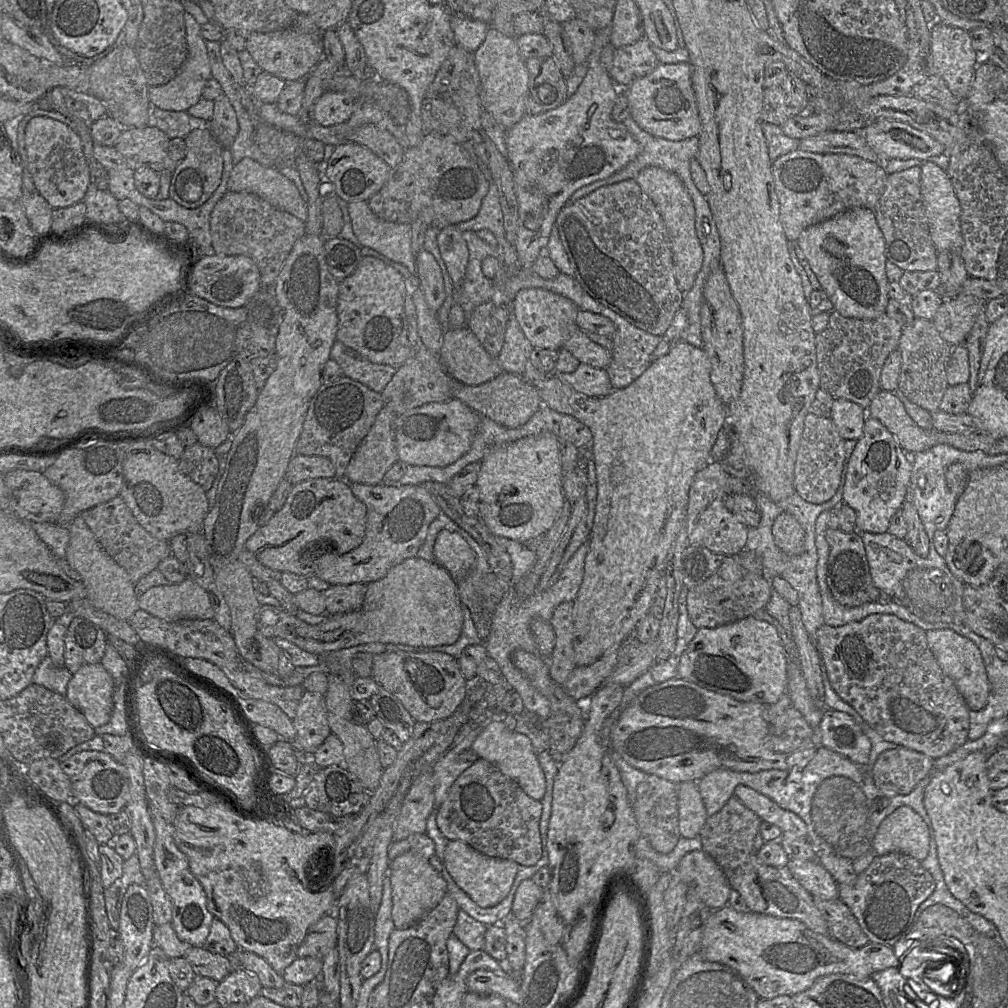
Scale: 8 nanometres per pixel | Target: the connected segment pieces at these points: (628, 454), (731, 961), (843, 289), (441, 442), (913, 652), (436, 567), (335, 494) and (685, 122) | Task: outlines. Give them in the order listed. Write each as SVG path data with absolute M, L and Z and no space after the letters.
M685 341L678 342L668 354L653 361L638 379L627 387L614 390L603 398L588 397L576 391L568 383L562 381L557 372L547 374L542 379L531 381L537 389L542 403L551 409L573 416L585 424L593 436L592 457L595 462L597 478L597 502L595 517L589 534L589 551L585 558L584 577L573 606L573 649L576 666L587 666L594 663L611 648L621 646L629 637L634 635L638 621L645 616L652 605L655 593L665 565L670 564L681 525L685 519L688 506L690 487L695 475L707 467L711 449L716 442L718 432L728 423L728 408L717 396L710 378L711 364L706 351Z
M728 904L708 911L702 926L700 952L705 960L727 965L737 972L761 999L793 996L810 988L821 976L850 974L863 980L899 965L891 946L869 943L859 949L850 948L810 930L798 920L739 912Z
M853 208L828 220L804 229L797 243L803 251L811 270L815 273L826 297L833 305L833 311L847 318L871 320L885 313L888 296L885 272L885 238L877 224L874 211L868 208Z
M457 398L424 404L396 415L394 432L398 460L414 466L444 467L452 464L469 450L480 417Z
M873 614L867 616L861 621L852 622L843 626L831 627L824 624L817 630L815 647L822 661L824 674L827 676L834 691L842 700L851 705L865 720L865 722L867 722L871 728L881 735L885 741L923 753L933 759L938 759L953 752L969 740L968 732L970 727L970 709L954 682L941 669L935 656L928 647L926 631L922 628L891 614Z
M417 556L408 558L391 568L381 579L367 584L362 606L358 610L326 615L326 619L310 625L281 607L260 605L256 616L259 632L267 638L284 638L304 651L325 656L333 651L368 643L401 644L412 647L432 647L453 644L461 633L463 622L462 604L458 587L446 569L437 562L430 562Z
M334 477L334 478L313 478L313 479L304 480L302 482L293 485L283 507L279 511L277 511L265 525L259 527L257 531L248 538L248 540L245 543L245 549L253 553L257 558L257 560L265 567L268 567L278 572L284 571L284 572L290 572L294 574L294 572L306 573L307 567L309 567L309 563L306 562L313 561L320 556L315 552L313 552L313 546L319 542L332 542L335 547L332 547L331 549L335 550L335 552L340 555L345 554L357 548L362 543L365 536L367 509L365 504L362 501L360 501L357 497L354 496L354 494L350 489L349 483L353 483L353 482L346 481L344 478Z
M689 62L659 63L648 75L634 80L627 88L619 88L626 96L630 116L649 134L682 141L699 136L701 121L692 85L692 67Z

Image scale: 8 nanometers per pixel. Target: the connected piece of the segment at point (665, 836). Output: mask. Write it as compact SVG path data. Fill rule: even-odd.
M648 774L637 786L632 810L641 834L648 839L651 846L661 854L671 852L681 837L678 817L678 785L657 775Z

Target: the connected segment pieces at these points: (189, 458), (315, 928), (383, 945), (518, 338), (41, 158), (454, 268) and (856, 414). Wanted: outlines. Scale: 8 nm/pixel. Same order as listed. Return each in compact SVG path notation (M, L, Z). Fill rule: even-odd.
M199 442L185 447L179 458L179 469L205 492L208 491L218 473L218 460L214 448Z
M332 914L321 917L313 924L300 944L298 958L317 957L323 959L337 947L337 919Z
M388 876L384 879L382 901L375 918L374 948L381 954L381 964L388 965L389 937L396 929L392 918L392 888Z
M511 312L505 331L504 343L496 357L497 362L505 373L521 375L533 349L534 347L524 335L516 317Z
M36 116L26 126L25 145L28 170L35 188L53 209L69 207L83 200L90 175L77 133L60 121Z
M456 225L441 229L437 240L441 257L456 289L464 279L469 261L467 243Z
M842 398L834 399L830 419L843 439L859 440L862 437L865 409L857 403Z

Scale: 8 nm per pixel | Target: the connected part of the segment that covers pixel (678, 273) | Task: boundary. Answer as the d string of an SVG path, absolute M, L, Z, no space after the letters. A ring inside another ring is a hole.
M649 166L642 169L633 179L652 200L660 213L671 243L675 279L680 291L688 292L703 264L703 249L695 230L695 208L681 179L671 171Z

